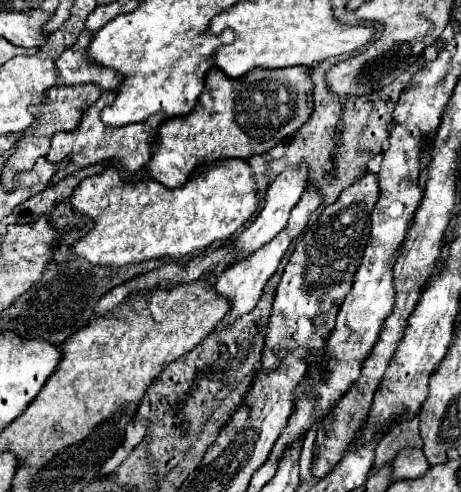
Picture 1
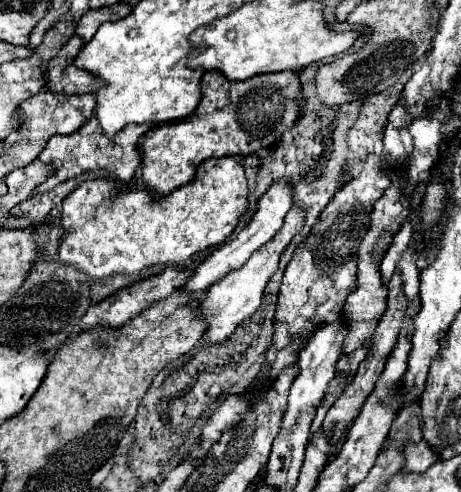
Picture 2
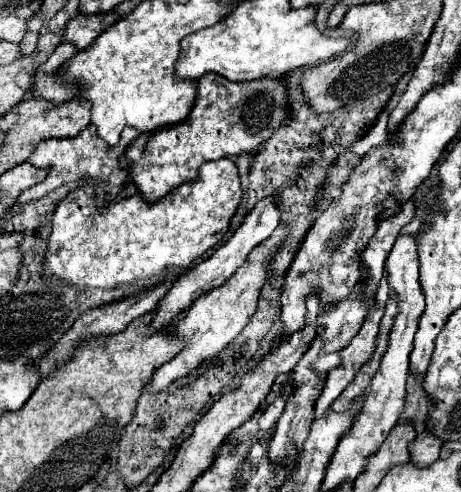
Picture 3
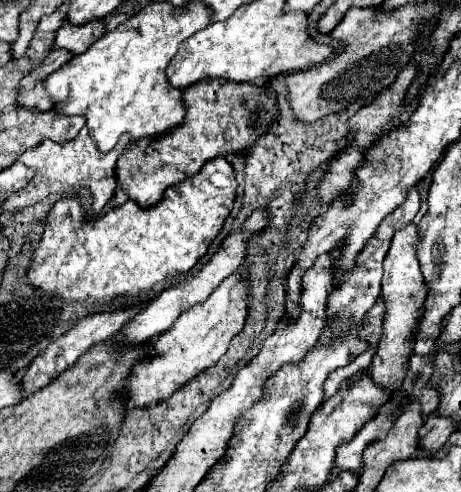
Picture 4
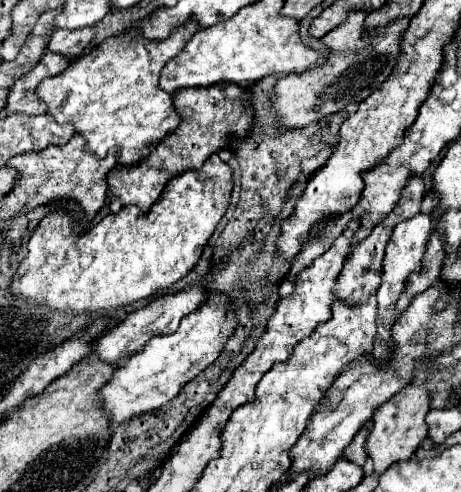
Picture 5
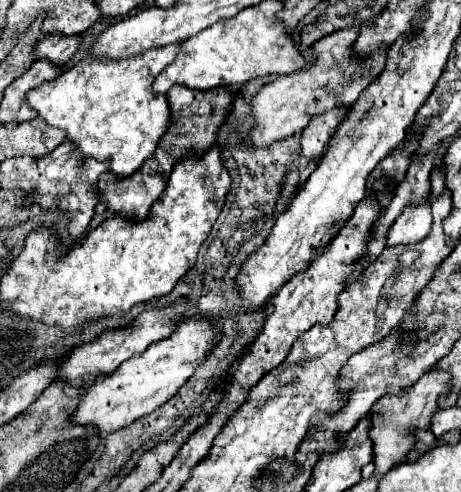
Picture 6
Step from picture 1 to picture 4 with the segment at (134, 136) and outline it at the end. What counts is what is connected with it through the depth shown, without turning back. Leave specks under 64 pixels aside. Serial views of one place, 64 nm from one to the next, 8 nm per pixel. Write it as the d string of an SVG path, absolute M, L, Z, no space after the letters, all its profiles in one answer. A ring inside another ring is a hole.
M82 128L80 134L74 140L66 142L64 146L60 146L52 140L44 140L40 146L26 150L18 158L18 162L22 162L26 168L34 170L34 178L32 178L32 182L28 182L28 186L24 186L22 190L14 192L12 196L8 196L4 200L2 212L14 212L14 210L32 206L50 194L72 190L76 184L82 184L84 188L88 188L92 192L92 212L100 212L104 208L104 204L112 198L114 188L118 186L116 178L114 178L114 168L116 168L118 156L124 152L126 146L128 146L128 136L122 136L122 140L118 142L116 148L102 154L96 148L96 144L92 142L92 138L88 136L86 128Z

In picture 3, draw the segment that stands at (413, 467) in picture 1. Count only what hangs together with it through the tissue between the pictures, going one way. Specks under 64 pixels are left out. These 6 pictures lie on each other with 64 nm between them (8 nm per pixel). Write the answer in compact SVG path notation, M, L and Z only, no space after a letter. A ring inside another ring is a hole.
M424 430L416 436L416 440L410 444L410 460L420 466L428 466L438 460L438 452L442 448L442 440L430 432Z

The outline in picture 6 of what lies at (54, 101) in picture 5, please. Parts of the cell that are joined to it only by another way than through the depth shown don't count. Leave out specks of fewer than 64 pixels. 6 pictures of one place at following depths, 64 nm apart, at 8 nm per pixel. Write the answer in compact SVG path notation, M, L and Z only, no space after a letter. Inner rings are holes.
M178 44L156 48L154 52L144 52L144 56L136 56L130 60L80 60L70 70L62 72L52 82L44 82L42 86L34 88L26 94L26 102L30 108L38 112L38 118L42 118L48 126L60 128L66 132L66 140L74 144L78 152L84 154L84 158L94 158L98 162L108 162L110 172L114 172L118 178L132 176L156 150L156 144L160 136L166 132L170 124L170 106L164 94L152 92L154 78L176 58Z

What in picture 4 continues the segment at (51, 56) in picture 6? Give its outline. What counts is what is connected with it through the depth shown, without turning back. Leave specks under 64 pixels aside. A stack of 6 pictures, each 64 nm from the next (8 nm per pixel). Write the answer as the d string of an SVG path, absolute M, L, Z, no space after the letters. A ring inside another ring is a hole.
M94 20L94 22L82 24L82 26L62 24L60 30L56 32L54 48L64 48L76 56L76 54L86 52L102 34L104 34L102 20Z

